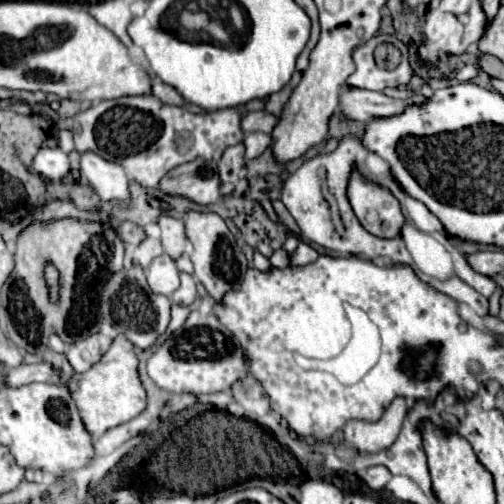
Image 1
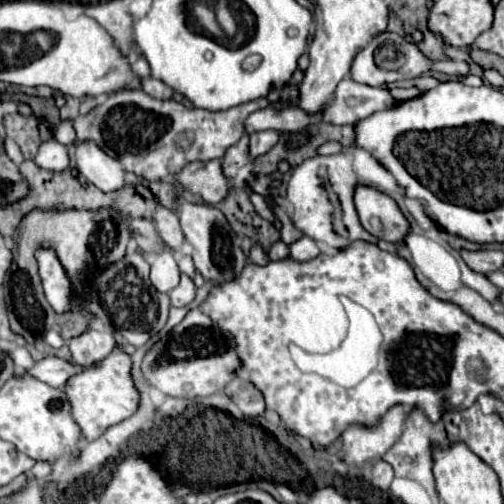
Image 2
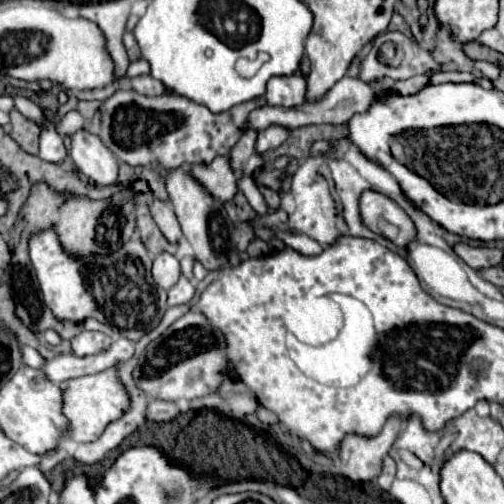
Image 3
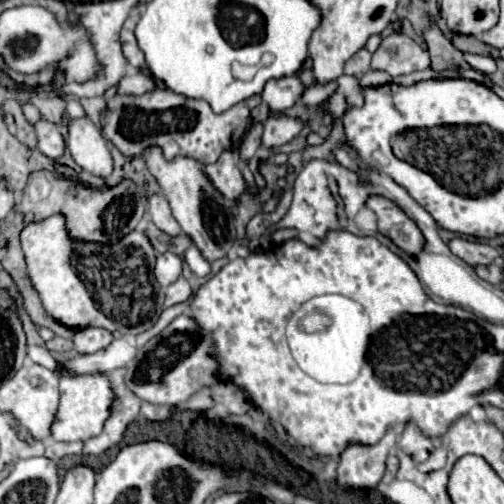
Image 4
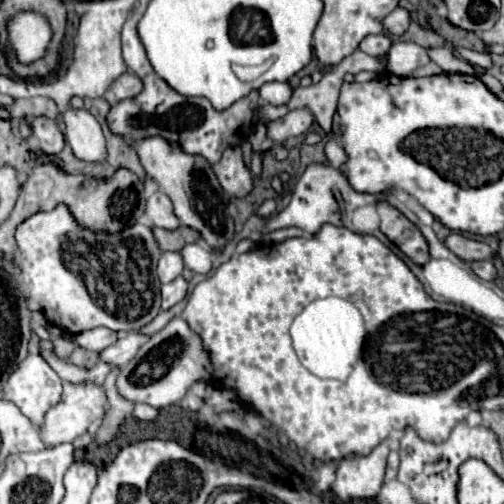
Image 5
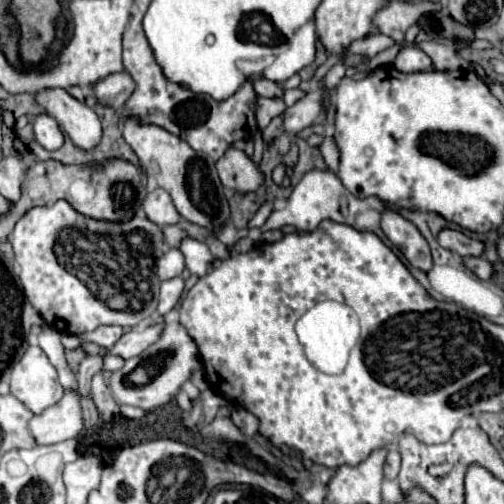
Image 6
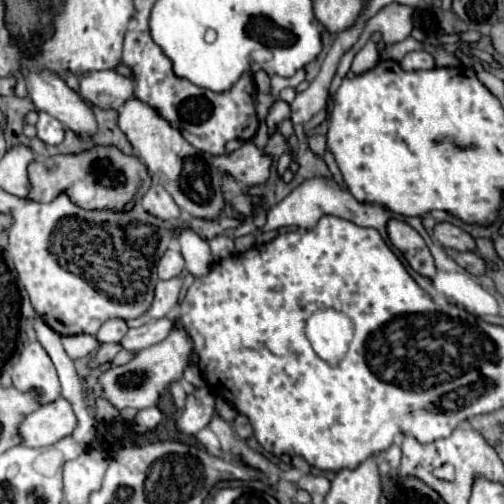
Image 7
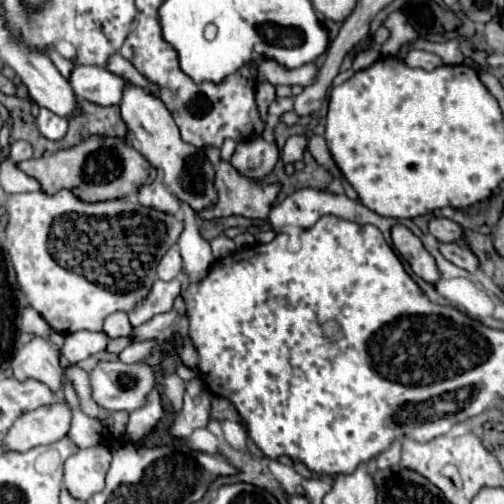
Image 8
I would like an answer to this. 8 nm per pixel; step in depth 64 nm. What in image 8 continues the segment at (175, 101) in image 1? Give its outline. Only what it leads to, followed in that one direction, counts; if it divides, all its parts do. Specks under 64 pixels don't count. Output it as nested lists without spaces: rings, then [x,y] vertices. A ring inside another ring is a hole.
[[[76,66],[70,84],[80,100],[88,100],[98,106],[120,104],[126,88],[126,80],[122,76],[96,66]]]

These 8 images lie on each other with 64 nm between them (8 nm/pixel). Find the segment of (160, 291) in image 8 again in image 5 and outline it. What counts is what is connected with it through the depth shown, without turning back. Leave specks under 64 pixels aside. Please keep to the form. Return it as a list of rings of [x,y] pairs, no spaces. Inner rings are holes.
[[[182,276],[164,284],[162,286],[162,310],[168,310],[174,304],[178,304],[180,300],[184,300],[186,292],[188,292],[188,282]]]

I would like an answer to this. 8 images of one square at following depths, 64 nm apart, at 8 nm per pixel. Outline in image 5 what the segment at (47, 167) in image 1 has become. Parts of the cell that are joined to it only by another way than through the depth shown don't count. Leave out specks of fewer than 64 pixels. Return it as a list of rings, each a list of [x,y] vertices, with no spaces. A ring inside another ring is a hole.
[[[40,116],[40,118],[34,118],[34,122],[30,126],[32,126],[32,132],[34,132],[42,152],[46,152],[48,156],[56,156],[56,154],[62,152],[62,148],[64,148],[64,136],[58,130],[54,120]]]

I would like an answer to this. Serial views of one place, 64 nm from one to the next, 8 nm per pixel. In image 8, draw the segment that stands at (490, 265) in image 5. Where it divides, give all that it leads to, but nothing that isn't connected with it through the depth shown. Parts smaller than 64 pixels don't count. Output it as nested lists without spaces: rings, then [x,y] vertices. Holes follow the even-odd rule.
[[[440,244],[440,252],[444,258],[448,258],[452,264],[468,270],[468,272],[476,272],[480,268],[480,262],[476,260],[474,252],[468,246],[458,246],[458,244]]]

